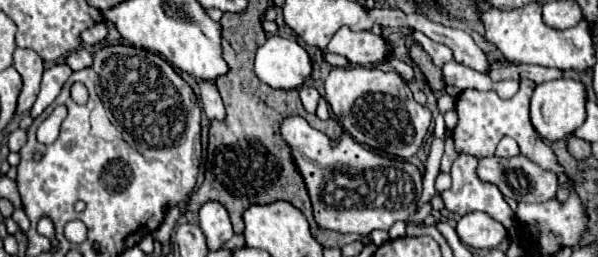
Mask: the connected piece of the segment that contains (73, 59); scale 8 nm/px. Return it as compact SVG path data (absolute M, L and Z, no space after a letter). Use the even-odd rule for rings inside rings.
M83 46L77 48L77 50L73 50L73 52L69 52L67 58L65 58L65 64L67 64L71 70L87 68L91 62L93 62L93 60L91 60L91 54L89 54L89 50L83 48Z

